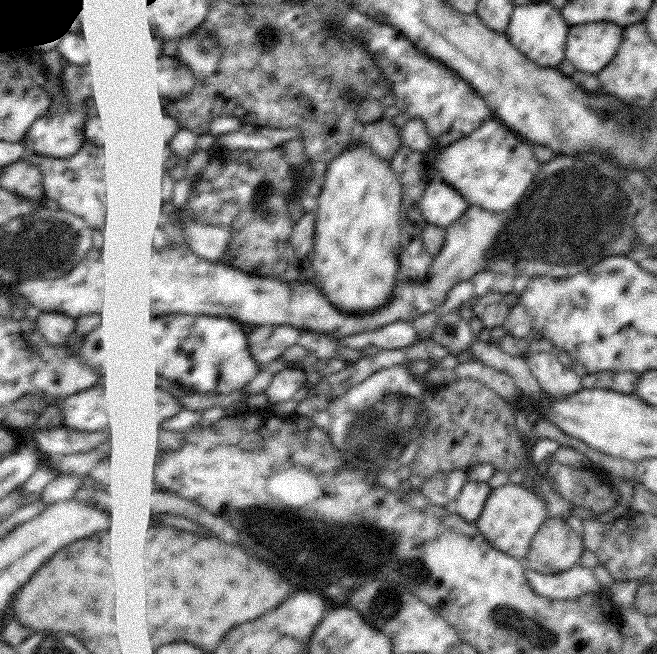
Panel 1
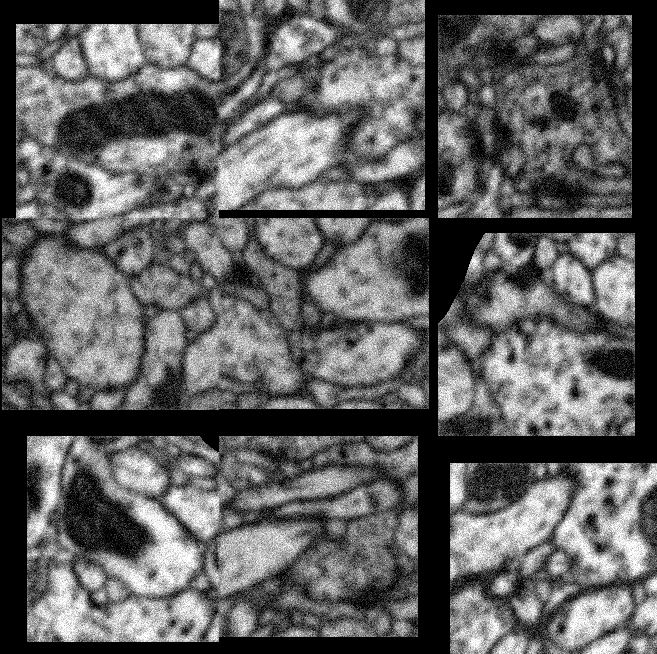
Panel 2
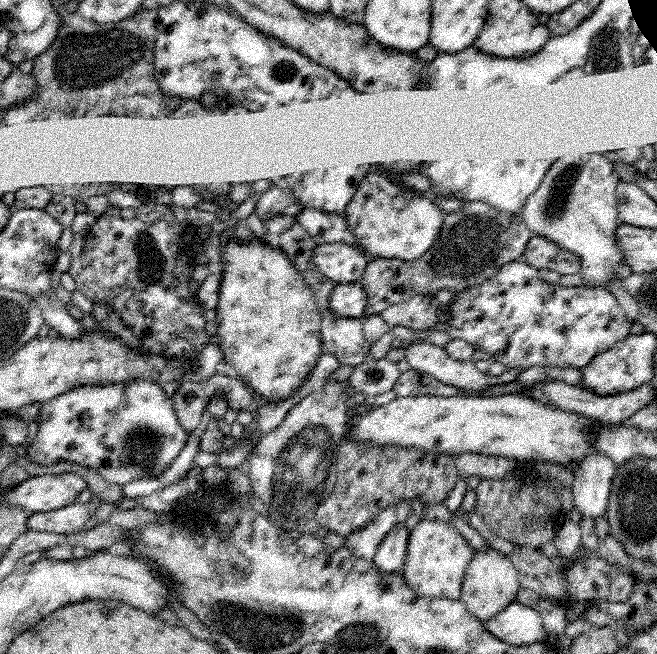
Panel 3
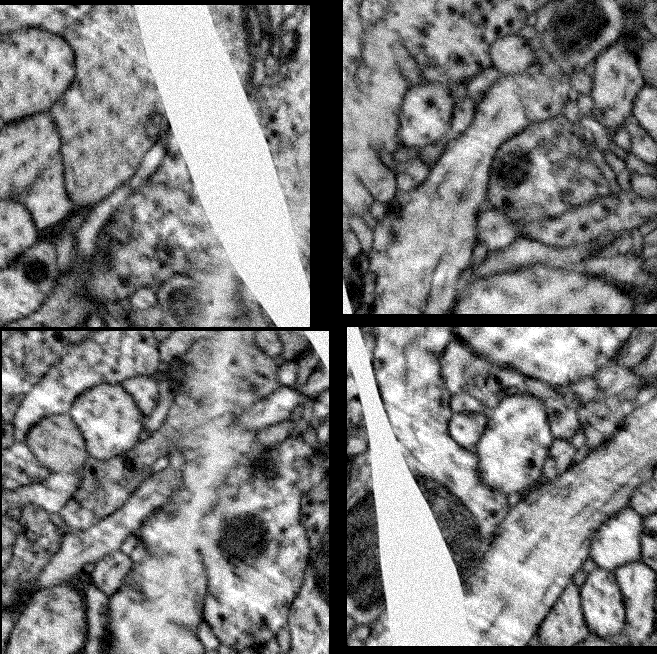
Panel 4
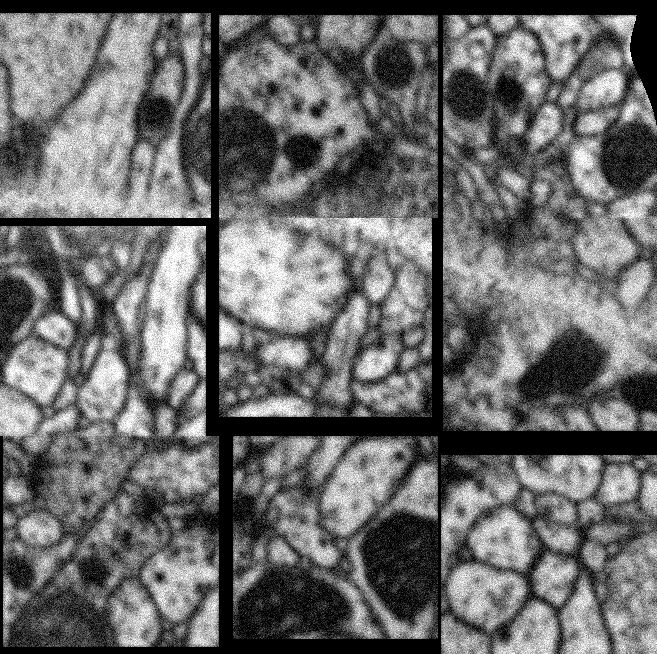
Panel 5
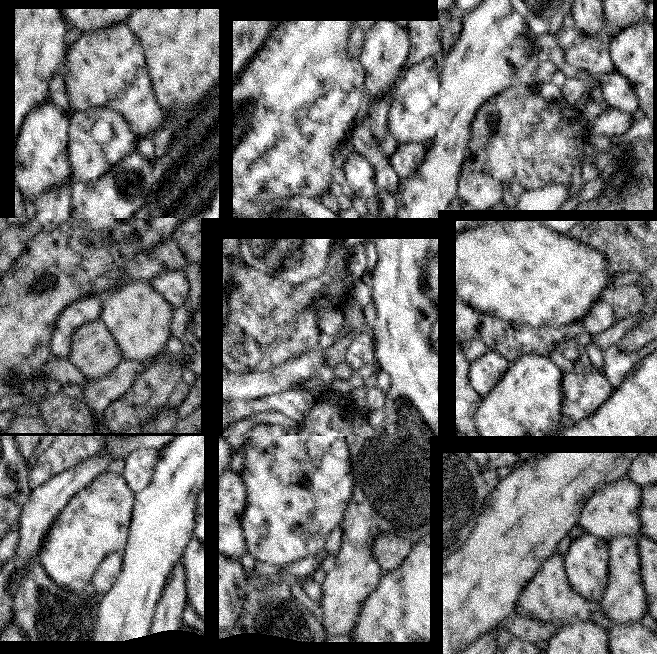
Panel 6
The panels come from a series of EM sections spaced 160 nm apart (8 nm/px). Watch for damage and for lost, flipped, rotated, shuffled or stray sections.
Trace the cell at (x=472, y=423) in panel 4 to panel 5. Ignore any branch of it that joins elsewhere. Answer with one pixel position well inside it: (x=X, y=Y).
(x=379, y=361)

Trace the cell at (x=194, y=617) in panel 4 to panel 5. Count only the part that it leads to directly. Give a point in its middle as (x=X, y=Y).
(x=137, y=625)

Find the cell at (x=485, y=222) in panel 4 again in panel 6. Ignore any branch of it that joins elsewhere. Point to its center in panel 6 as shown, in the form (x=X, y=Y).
(x=481, y=191)

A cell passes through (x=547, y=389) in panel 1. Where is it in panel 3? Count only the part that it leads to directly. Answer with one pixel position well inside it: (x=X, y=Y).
(x=430, y=358)

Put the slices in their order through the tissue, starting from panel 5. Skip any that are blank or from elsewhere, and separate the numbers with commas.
5, 2, 3, 1, 6, 4

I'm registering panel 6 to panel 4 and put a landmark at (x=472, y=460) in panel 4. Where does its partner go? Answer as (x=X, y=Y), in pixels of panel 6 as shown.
(x=493, y=409)

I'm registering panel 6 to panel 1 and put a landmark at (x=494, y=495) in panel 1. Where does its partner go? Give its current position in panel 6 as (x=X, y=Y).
(x=157, y=307)

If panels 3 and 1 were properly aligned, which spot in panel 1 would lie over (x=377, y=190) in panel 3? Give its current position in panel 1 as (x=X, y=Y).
(x=492, y=145)

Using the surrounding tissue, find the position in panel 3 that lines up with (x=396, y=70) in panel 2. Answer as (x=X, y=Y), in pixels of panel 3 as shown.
(x=302, y=577)

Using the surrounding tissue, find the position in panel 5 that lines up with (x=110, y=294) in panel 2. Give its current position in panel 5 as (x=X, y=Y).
(x=299, y=314)

